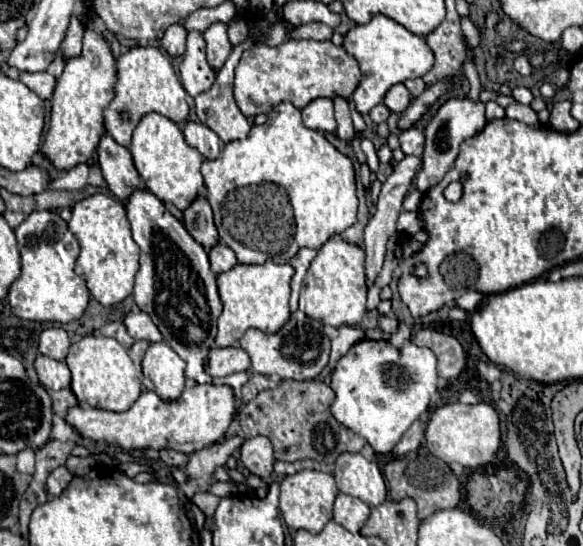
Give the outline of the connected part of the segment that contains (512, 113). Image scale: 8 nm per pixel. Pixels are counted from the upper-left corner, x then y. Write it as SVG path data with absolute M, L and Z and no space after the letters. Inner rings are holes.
M512 103L506 107L506 115L510 119L518 119L522 123L526 123L528 127L540 127L540 121L536 117L536 111L532 111L528 105L520 105L520 103Z

